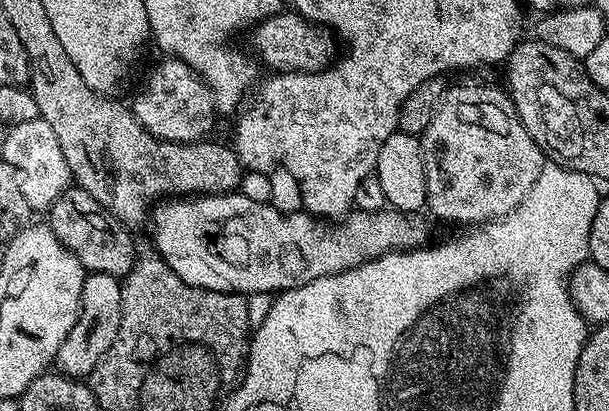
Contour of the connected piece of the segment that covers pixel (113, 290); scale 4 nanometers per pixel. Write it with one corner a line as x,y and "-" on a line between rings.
89,273
83,283
81,310
75,327
63,339
57,352
56,368
66,377
85,379
96,370
105,353
115,343
121,322
121,281
111,275

